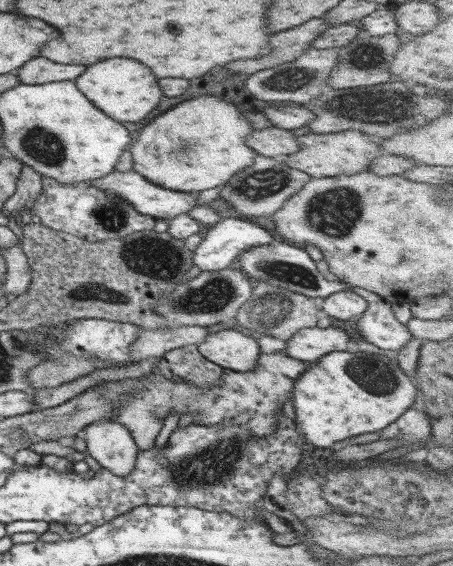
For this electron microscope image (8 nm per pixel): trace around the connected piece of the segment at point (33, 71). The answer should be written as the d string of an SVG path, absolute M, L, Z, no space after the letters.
M43 57L29 59L25 65L17 69L17 79L23 85L41 85L51 81L69 81L83 73L79 65L55 65Z

